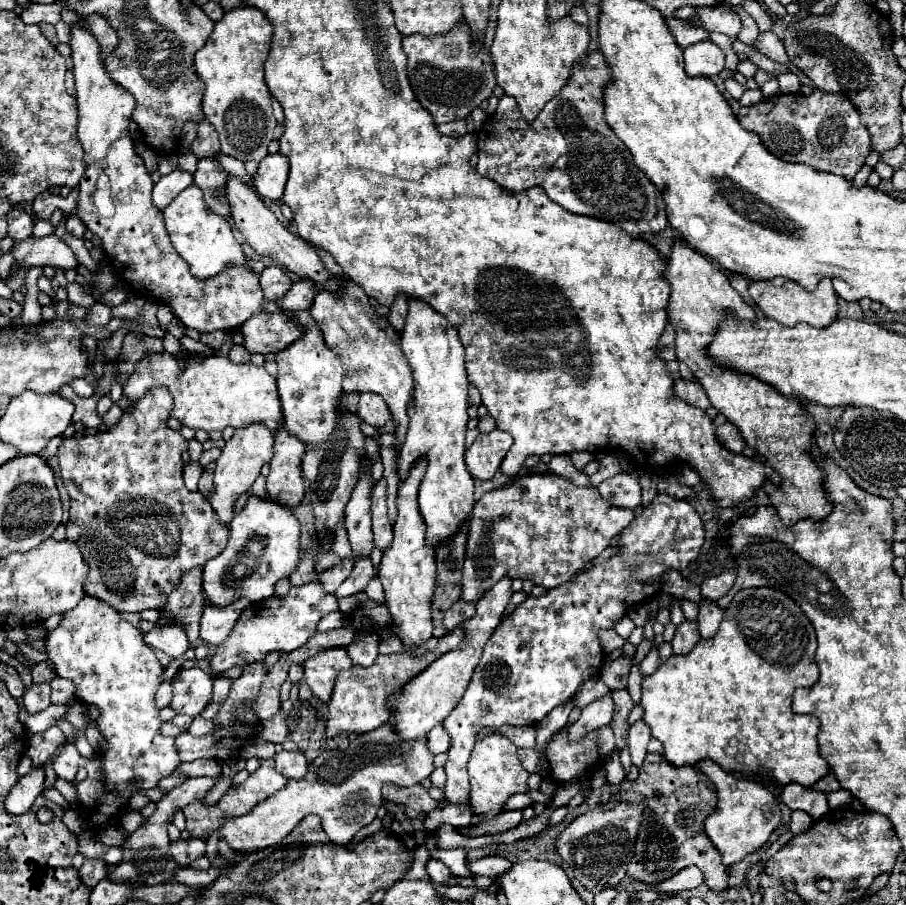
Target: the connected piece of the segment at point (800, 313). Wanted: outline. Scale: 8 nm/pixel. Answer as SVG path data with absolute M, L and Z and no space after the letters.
M786 278L752 282L750 296L756 302L756 306L762 310L764 316L774 318L784 326L794 326L798 322L806 322L814 328L828 328L828 324L832 324L832 320L838 318L838 296L828 278L824 278L814 292L806 292L800 284L786 280Z

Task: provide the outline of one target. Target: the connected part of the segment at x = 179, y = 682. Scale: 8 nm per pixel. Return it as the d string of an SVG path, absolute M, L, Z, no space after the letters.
M200 668L180 670L174 680L174 698L170 706L176 714L198 716L212 700L212 676Z

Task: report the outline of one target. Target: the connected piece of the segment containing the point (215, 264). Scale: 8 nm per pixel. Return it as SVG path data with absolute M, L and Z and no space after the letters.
M190 186L184 192L180 192L180 196L176 196L164 210L164 220L176 252L188 262L194 278L208 280L232 266L242 266L250 270L250 266L246 264L246 254L242 250L242 244L234 238L230 224L222 216L216 216L210 210L206 210L198 186Z

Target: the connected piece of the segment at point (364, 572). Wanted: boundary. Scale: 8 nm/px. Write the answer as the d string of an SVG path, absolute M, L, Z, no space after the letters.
M356 558L356 566L354 566L350 578L346 578L340 584L340 588L336 590L336 596L346 598L346 596L354 596L358 592L364 592L368 582L372 580L372 576L374 576L374 568L372 568L370 558Z

